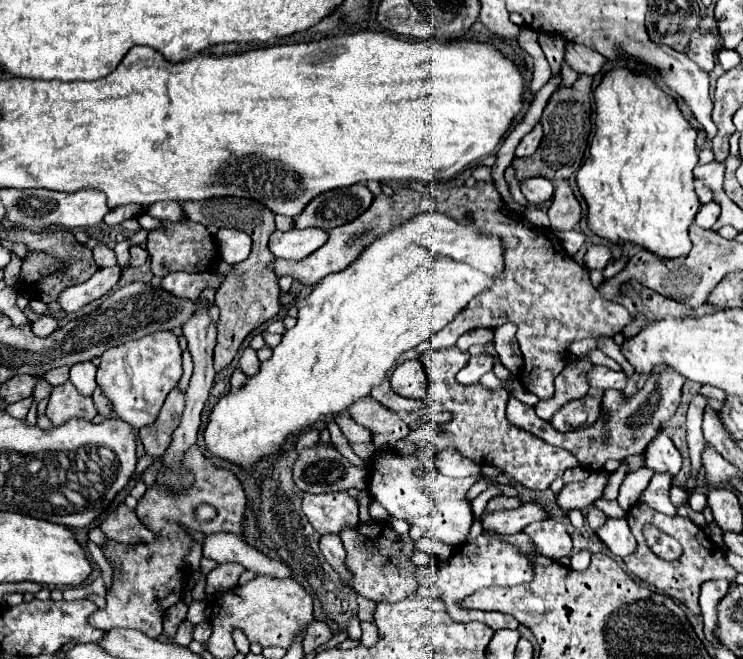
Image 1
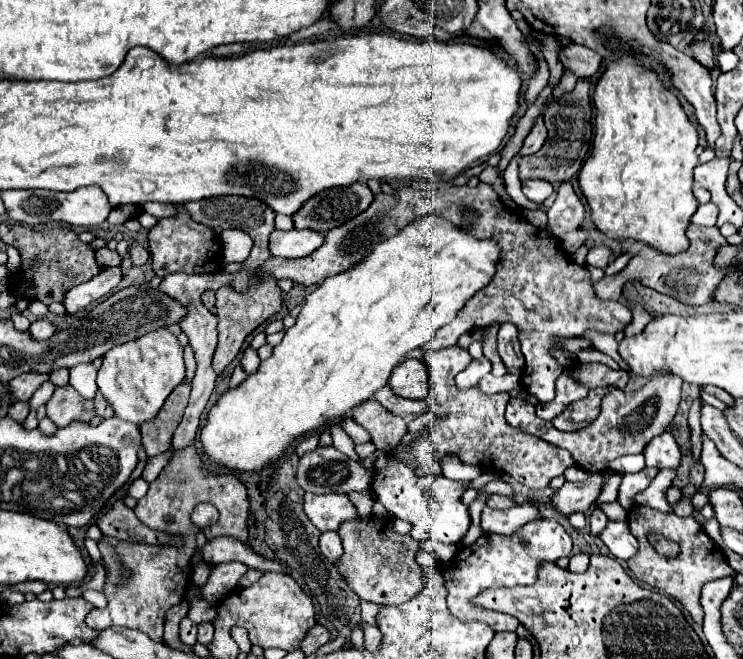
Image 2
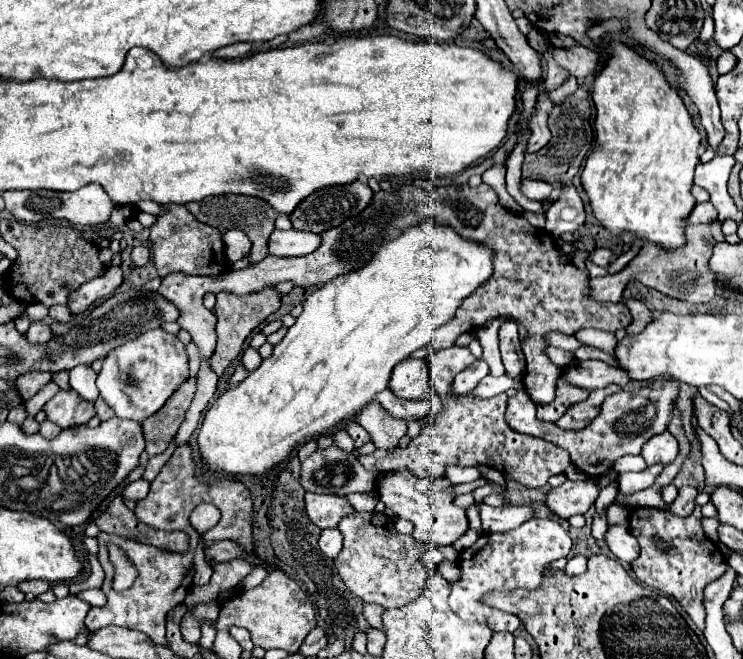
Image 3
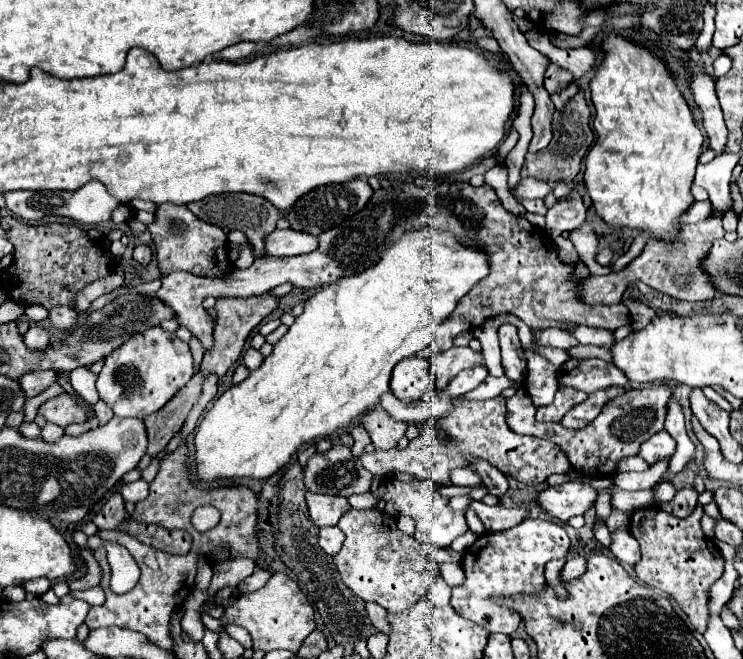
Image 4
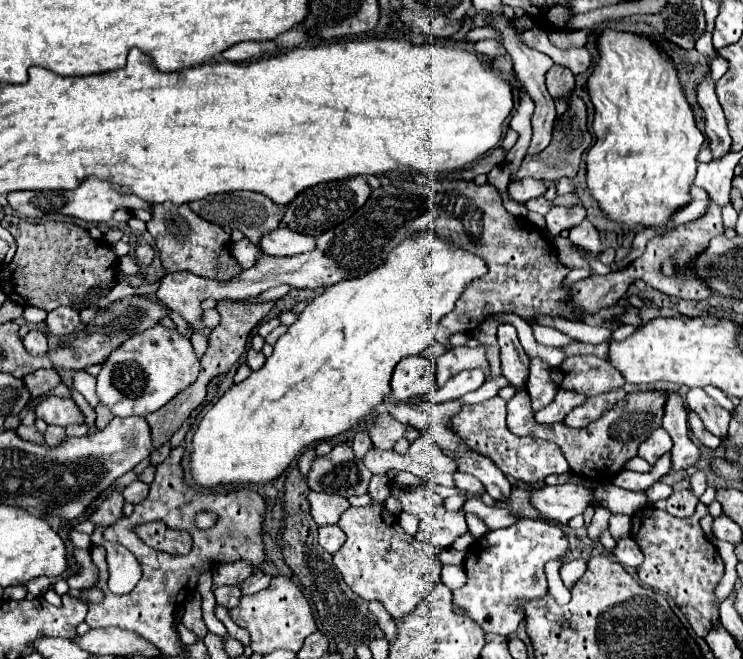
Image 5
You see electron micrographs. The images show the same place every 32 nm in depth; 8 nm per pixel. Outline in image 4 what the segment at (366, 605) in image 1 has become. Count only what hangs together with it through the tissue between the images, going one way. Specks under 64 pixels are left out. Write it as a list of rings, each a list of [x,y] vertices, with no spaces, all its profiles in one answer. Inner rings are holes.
[[[376,602],[368,604],[368,606],[366,606],[366,612],[368,612],[370,620],[374,620],[374,624],[378,624],[378,630],[384,632],[386,636],[390,636],[390,624],[386,622],[386,620],[388,620],[388,618],[386,618],[388,612],[386,612],[380,604],[376,604]]]

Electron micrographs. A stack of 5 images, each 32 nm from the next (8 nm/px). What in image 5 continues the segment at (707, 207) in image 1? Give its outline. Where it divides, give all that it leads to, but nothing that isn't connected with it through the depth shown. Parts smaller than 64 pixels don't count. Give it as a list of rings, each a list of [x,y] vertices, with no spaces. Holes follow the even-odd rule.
[[[693,200],[687,206],[674,212],[674,216],[670,218],[670,224],[685,224],[697,220],[705,214],[708,207],[706,200]]]

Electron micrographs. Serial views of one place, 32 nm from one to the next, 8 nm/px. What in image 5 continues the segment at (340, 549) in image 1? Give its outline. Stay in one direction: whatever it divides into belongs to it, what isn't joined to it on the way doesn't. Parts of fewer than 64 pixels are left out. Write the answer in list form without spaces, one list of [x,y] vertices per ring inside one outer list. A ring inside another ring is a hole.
[[[320,526],[320,530],[318,530],[318,542],[320,542],[320,546],[326,550],[326,552],[330,552],[330,554],[334,554],[334,552],[338,552],[340,548],[342,548],[342,544],[346,542],[346,534],[340,530],[340,526]]]

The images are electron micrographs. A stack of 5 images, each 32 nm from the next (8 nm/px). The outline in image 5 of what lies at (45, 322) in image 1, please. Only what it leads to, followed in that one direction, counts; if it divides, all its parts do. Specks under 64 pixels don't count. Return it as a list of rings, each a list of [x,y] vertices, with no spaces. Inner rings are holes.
[[[30,330],[24,338],[24,348],[30,356],[46,356],[48,354],[48,342],[46,342],[46,334],[40,330]]]

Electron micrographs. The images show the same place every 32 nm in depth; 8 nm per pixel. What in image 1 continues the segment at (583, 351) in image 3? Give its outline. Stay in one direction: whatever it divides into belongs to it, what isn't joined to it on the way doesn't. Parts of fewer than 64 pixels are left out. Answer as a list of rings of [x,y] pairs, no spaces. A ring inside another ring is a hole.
[[[594,350],[594,352],[590,352],[590,354],[586,354],[586,356],[580,356],[582,360],[590,360],[590,362],[594,362],[594,364],[602,364],[602,366],[606,366],[606,368],[610,368],[610,370],[620,370],[620,364],[618,362],[614,362],[610,356],[607,356],[600,350]]]

